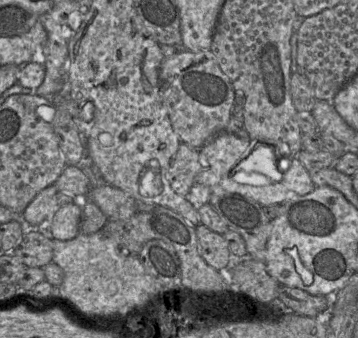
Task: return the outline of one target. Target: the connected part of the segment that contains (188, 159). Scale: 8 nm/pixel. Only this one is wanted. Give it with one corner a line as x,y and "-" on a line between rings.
181,143
172,158
168,172
168,181
175,193
185,196
195,183
195,177
201,171
199,149

